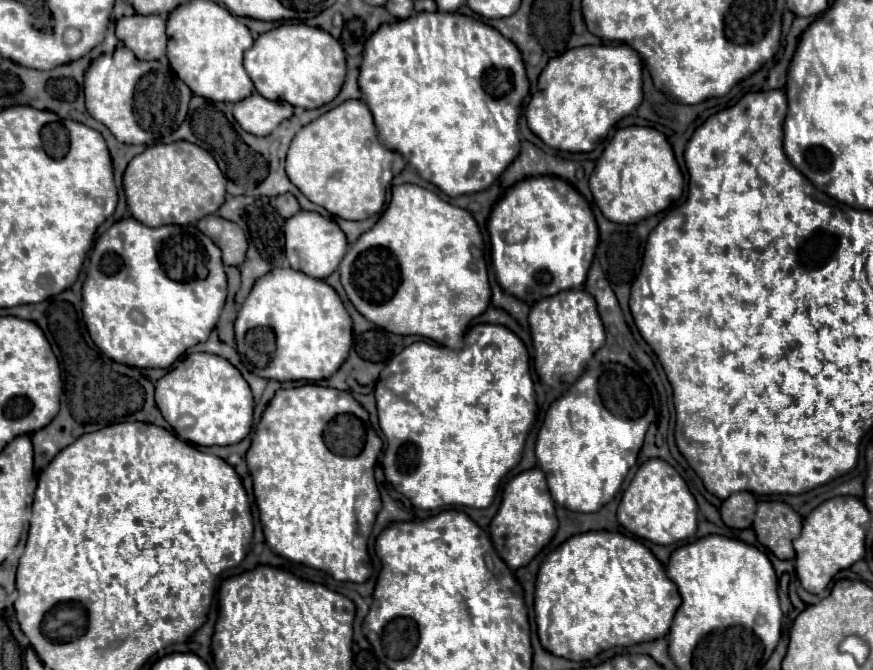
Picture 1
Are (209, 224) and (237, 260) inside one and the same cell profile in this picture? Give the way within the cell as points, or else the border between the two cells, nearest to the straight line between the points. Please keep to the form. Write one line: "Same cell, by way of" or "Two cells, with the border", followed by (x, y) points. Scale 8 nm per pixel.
Same cell, by way of (226, 244)

